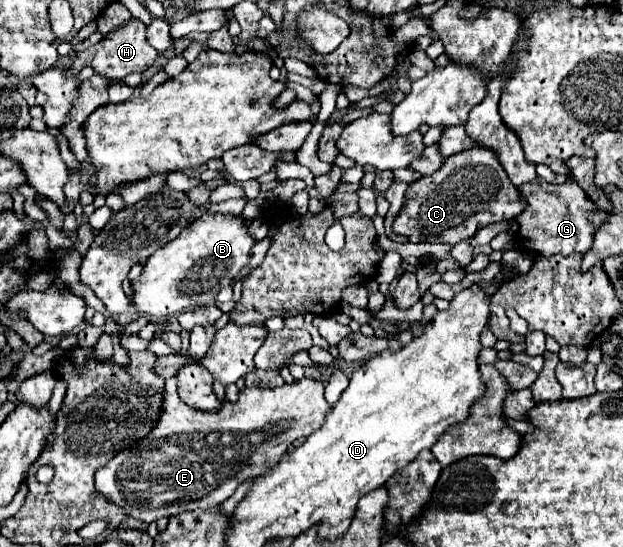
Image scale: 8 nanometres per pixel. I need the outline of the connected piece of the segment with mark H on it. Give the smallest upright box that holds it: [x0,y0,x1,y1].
[68,19,158,79]

